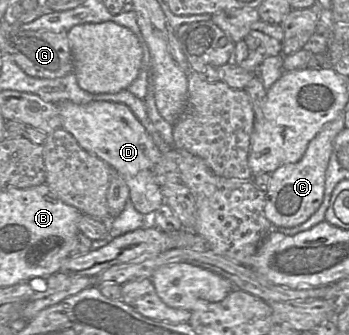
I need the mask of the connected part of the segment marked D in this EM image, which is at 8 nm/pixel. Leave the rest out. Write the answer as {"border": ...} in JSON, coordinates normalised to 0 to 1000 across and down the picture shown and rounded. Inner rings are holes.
{"border":[[[181,301],[155,310],[163,310],[175,343],[175,382],[198,394],[241,448],[301,481],[350,525],[370,558],[370,591],[395,633],[430,639],[467,609],[461,558],[438,525],[438,499],[461,454],[364,313],[312,301],[249,310]]]}

